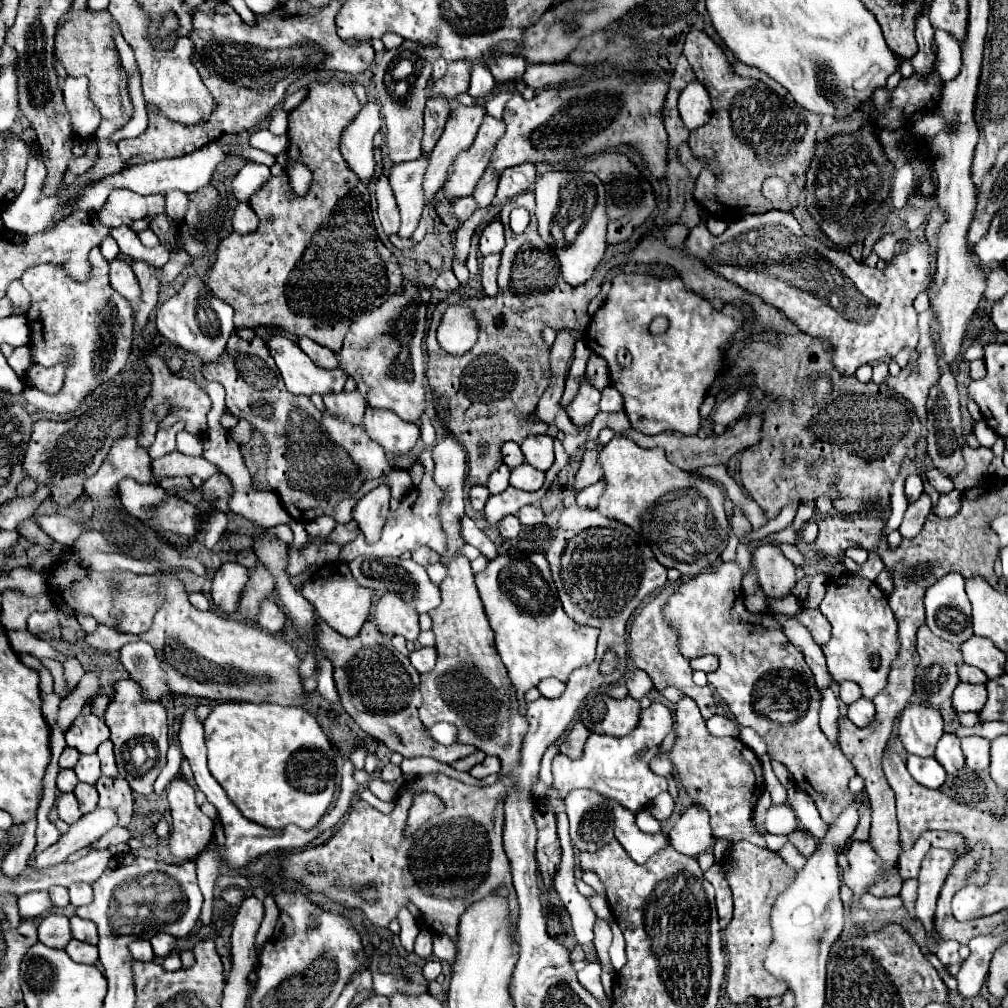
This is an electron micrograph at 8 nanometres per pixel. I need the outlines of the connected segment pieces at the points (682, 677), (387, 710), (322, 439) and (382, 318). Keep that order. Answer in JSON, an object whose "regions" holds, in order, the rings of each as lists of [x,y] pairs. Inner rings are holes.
{"regions":[[[[665,586],[655,598],[649,600],[649,604],[645,604],[641,608],[641,612],[633,618],[633,624],[631,624],[631,630],[629,630],[629,654],[635,662],[635,666],[643,672],[649,674],[651,682],[653,682],[653,688],[655,690],[663,690],[667,686],[677,686],[679,690],[683,690],[689,698],[695,700],[695,704],[699,706],[703,718],[711,718],[713,714],[717,714],[717,708],[715,708],[715,700],[713,700],[713,692],[709,686],[701,688],[701,686],[695,686],[695,682],[691,680],[691,674],[693,674],[693,668],[691,668],[691,662],[689,658],[685,658],[683,654],[679,654],[679,646],[677,646],[677,634],[673,634],[673,630],[669,630],[669,626],[665,626],[665,618],[663,618],[663,606],[665,602],[669,600],[669,596],[673,594],[673,588],[671,586]]],[[[317,618],[317,650],[333,662],[333,680],[339,692],[343,710],[361,726],[363,732],[381,740],[391,752],[399,752],[403,758],[431,756],[439,762],[455,762],[475,752],[469,744],[443,746],[431,738],[417,716],[419,708],[419,674],[411,666],[409,658],[399,654],[391,640],[385,638],[373,622],[365,622],[361,634],[345,638],[331,630],[321,618]]],[[[231,334],[225,346],[225,358],[213,362],[213,366],[203,366],[203,378],[209,382],[223,384],[227,398],[227,410],[245,418],[259,430],[269,442],[267,460],[267,482],[269,488],[281,498],[285,510],[291,514],[293,506],[307,514],[291,514],[295,520],[311,522],[319,516],[333,516],[333,506],[343,498],[355,496],[365,482],[361,468],[329,438],[323,428],[323,414],[313,406],[307,396],[295,396],[285,390],[281,374],[269,356],[269,350],[261,338],[243,340]]],[[[405,282],[401,294],[393,294],[381,308],[361,316],[351,324],[345,344],[339,352],[339,368],[345,370],[357,384],[365,402],[373,408],[393,410],[405,422],[417,422],[425,412],[425,358],[423,358],[423,336],[425,336],[425,314],[431,292],[425,286]]]]}

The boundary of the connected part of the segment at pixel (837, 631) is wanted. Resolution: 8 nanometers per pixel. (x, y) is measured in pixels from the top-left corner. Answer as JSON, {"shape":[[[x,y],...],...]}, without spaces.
{"shape":[[[843,574],[829,580],[819,610],[833,628],[831,640],[821,646],[833,682],[841,684],[853,680],[861,686],[863,698],[875,698],[887,686],[887,676],[899,650],[897,620],[887,604],[887,596],[875,586],[875,582],[855,574]]]}

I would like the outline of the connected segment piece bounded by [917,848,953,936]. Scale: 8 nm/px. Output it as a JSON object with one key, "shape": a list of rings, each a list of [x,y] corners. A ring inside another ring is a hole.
{"shape":[[[931,848],[921,864],[919,872],[919,898],[917,898],[917,916],[923,922],[927,934],[935,934],[933,930],[933,912],[937,906],[939,890],[953,868],[953,856],[947,850]]]}

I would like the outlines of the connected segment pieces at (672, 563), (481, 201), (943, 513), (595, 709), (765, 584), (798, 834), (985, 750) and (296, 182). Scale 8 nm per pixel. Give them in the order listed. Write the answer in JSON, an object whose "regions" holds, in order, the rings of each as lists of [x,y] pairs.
{"regions":[[[[615,434],[613,440],[599,450],[599,464],[605,472],[603,476],[607,480],[607,488],[599,500],[597,510],[603,516],[615,518],[631,526],[637,534],[641,534],[643,540],[651,546],[655,558],[663,566],[675,568],[685,576],[693,576],[713,566],[719,560],[719,556],[723,554],[727,546],[731,528],[729,528],[729,520],[723,508],[725,498],[715,482],[673,466],[665,458],[665,452],[661,448],[653,448],[653,450],[639,448],[631,438],[625,438],[623,434]]],[[[487,166],[485,174],[481,176],[475,192],[473,192],[473,198],[477,200],[479,206],[489,206],[493,196],[495,196],[495,190],[497,190],[497,184],[499,184],[499,174],[493,174],[493,166]]],[[[953,490],[949,494],[941,494],[939,496],[939,502],[935,506],[935,514],[939,518],[951,518],[953,514],[957,514],[957,510],[961,508],[961,492],[959,490]]],[[[597,692],[585,700],[581,722],[589,732],[621,738],[637,726],[639,714],[641,706],[635,698],[627,696],[623,700],[615,700],[603,692]]],[[[765,544],[755,548],[753,562],[759,572],[759,584],[769,598],[781,600],[793,594],[793,588],[797,584],[795,566],[781,554],[777,546]]],[[[795,830],[789,834],[789,842],[803,854],[803,856],[809,856],[813,854],[813,850],[817,848],[813,836],[809,832],[803,832],[803,830]]],[[[981,736],[961,738],[961,750],[965,754],[965,764],[971,770],[985,770],[989,766],[989,740]]],[[[279,154],[279,156],[277,156],[277,162],[289,172],[293,190],[295,190],[299,196],[305,194],[307,188],[309,188],[309,184],[311,184],[311,180],[309,180],[309,178],[311,178],[311,172],[309,172],[303,164],[293,164],[287,154]]]]}

